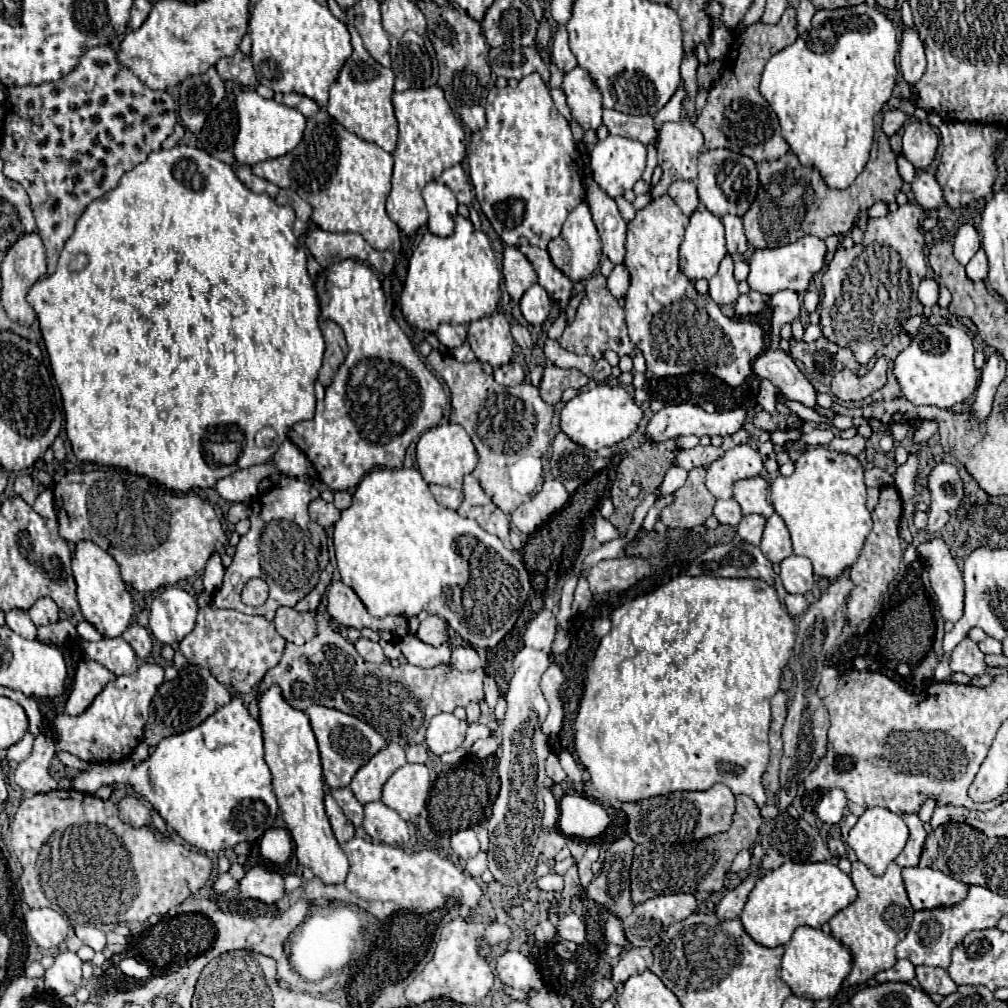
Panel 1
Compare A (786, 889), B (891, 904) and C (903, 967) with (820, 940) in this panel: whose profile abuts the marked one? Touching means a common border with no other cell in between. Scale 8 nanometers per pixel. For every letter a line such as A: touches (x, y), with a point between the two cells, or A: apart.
A: touches (798, 927)
B: touches (851, 957)
C: apart

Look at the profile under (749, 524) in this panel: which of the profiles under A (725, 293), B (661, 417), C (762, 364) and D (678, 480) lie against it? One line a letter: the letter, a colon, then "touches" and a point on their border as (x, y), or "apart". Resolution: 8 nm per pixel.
A: apart
B: apart
C: apart
D: apart

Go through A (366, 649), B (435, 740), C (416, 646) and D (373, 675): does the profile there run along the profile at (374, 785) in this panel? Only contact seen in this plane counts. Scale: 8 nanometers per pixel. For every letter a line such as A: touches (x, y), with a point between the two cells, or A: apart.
A: apart
B: apart
C: apart
D: touches (396, 743)

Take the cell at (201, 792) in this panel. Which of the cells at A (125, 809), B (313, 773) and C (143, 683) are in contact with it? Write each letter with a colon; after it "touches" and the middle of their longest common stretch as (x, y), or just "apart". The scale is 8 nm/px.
A: touches (143, 800)
B: touches (268, 768)
C: touches (107, 763)

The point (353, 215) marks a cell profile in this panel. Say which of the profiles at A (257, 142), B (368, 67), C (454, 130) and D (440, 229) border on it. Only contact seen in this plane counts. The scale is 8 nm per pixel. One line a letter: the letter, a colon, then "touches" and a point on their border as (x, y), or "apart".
A: touches (287, 152)
B: touches (355, 133)
C: touches (387, 196)
D: apart

